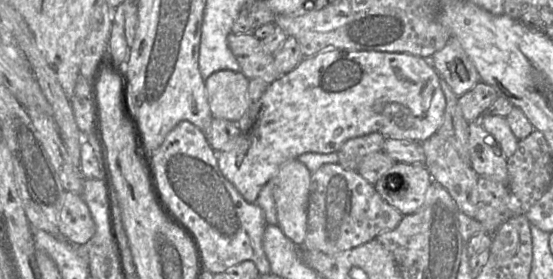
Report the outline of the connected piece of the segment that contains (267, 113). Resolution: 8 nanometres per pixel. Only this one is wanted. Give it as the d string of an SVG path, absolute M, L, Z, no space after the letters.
M327 48L304 58L291 72L268 85L260 99L259 113L252 128L243 132L233 149L217 151L218 167L247 202L256 203L261 189L279 168L302 154L337 152L349 139L373 132L387 138L423 142L438 132L443 121L446 97L441 80L430 59L423 57L408 53Z

